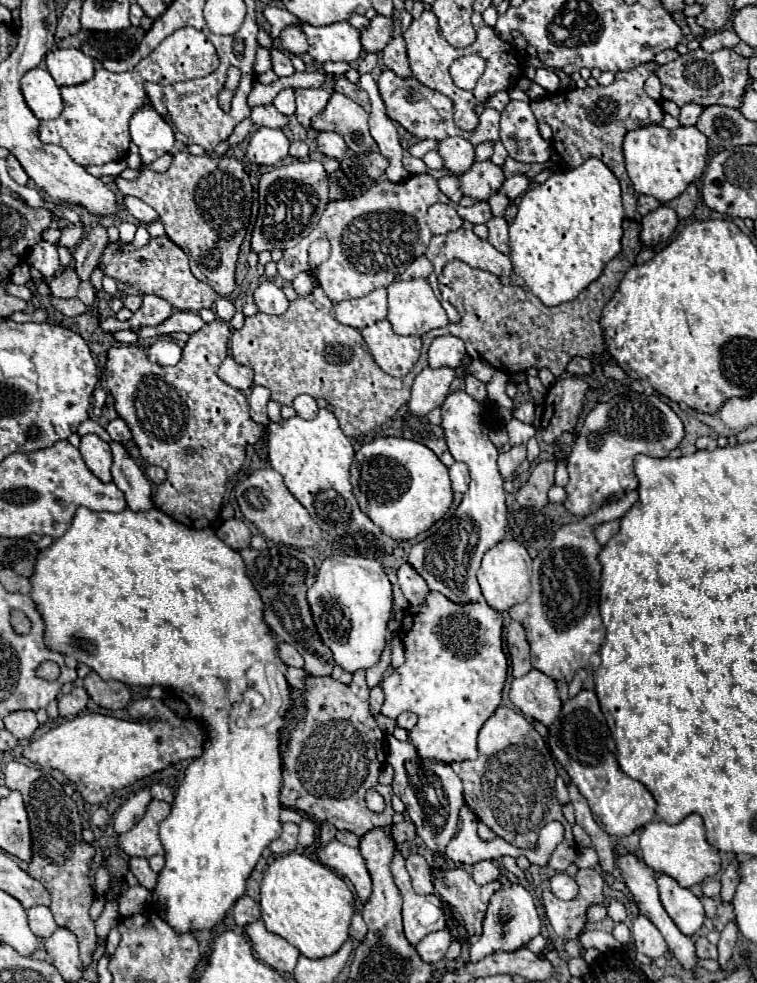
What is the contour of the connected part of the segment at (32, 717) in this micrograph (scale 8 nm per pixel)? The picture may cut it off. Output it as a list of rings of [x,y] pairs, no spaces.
[[[18,710],[18,712],[10,712],[4,718],[4,726],[18,740],[26,740],[26,738],[30,738],[36,732],[38,720],[36,720],[36,714],[32,710]]]

